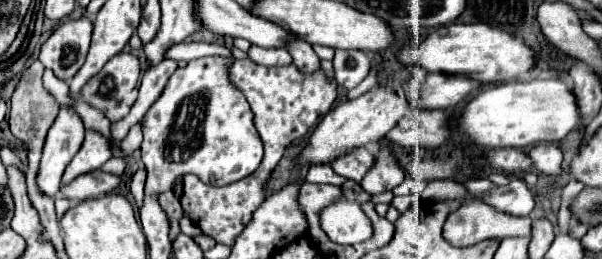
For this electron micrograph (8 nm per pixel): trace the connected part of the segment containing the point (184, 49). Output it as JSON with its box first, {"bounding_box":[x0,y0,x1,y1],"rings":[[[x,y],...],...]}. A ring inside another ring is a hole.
{"bounding_box":[166,43,232,61],"rings":[[[180,43],[170,47],[170,51],[166,51],[166,59],[174,59],[174,61],[192,61],[196,57],[206,57],[206,55],[222,55],[222,57],[230,57],[232,59],[232,51],[226,49],[224,45],[214,45],[214,43]]]}

